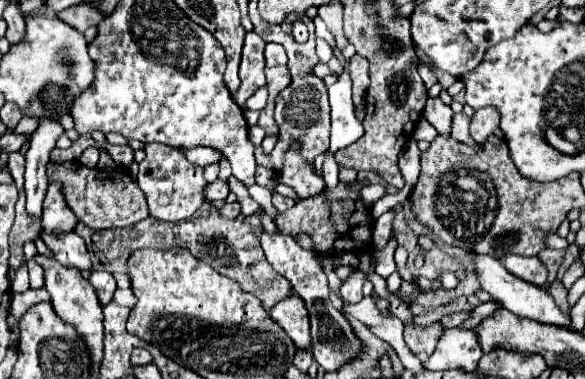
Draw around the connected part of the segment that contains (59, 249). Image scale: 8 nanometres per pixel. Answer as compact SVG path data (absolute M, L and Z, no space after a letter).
M67 233L61 237L55 235L41 235L47 247L55 253L55 259L65 267L75 267L79 271L91 271L91 259L89 251L85 247L85 241L77 233Z

